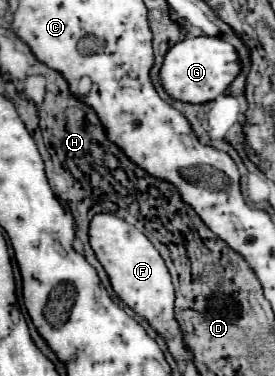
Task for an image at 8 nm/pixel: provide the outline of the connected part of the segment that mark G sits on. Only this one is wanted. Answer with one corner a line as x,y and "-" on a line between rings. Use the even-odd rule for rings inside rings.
186,37
176,43
164,59
160,79
166,93
186,103
208,103
226,93
228,85
240,75
242,61
238,51
220,37

